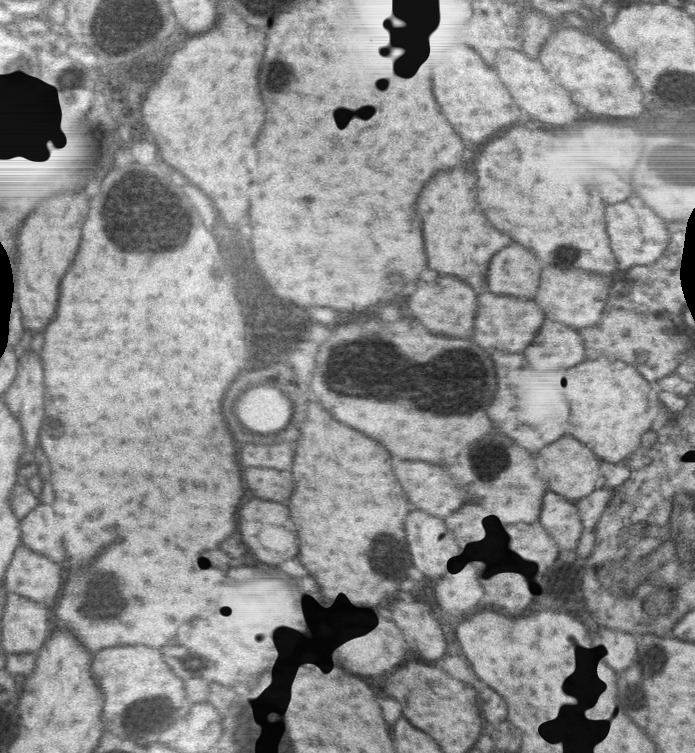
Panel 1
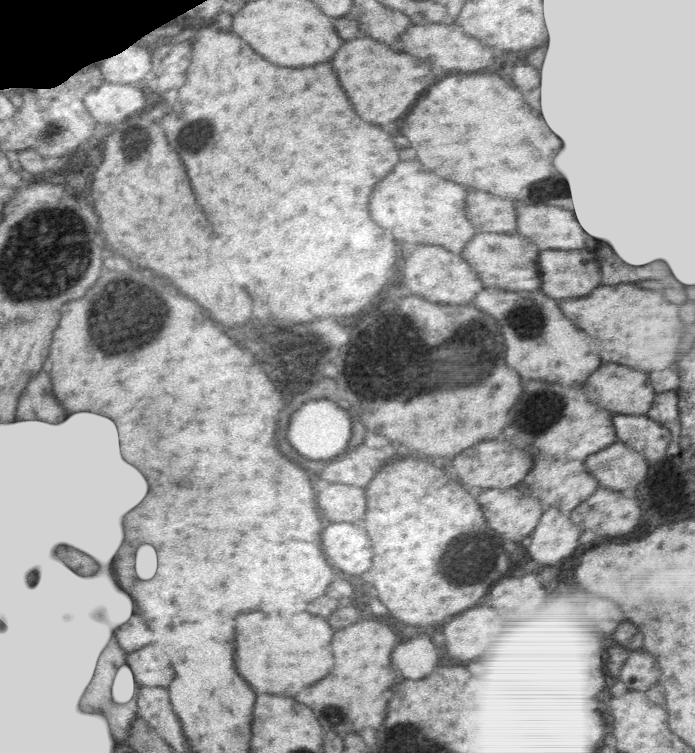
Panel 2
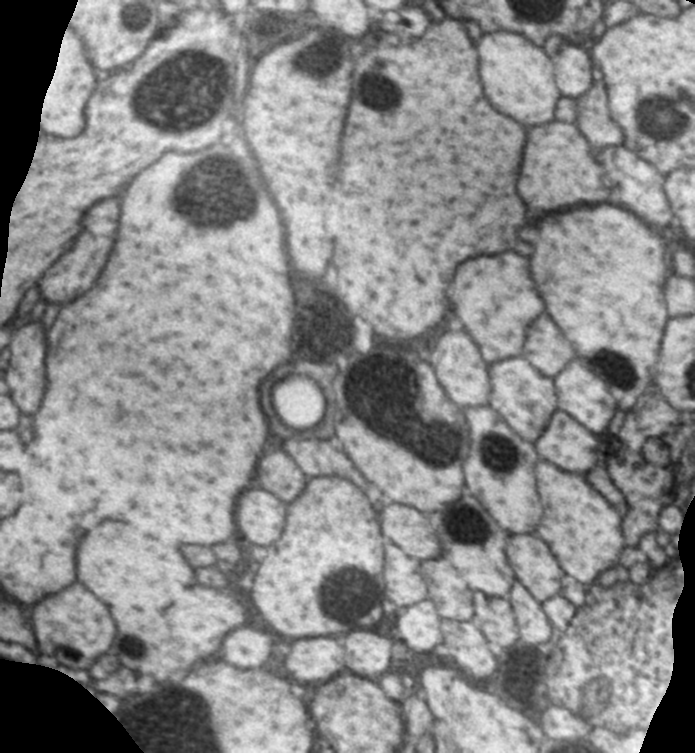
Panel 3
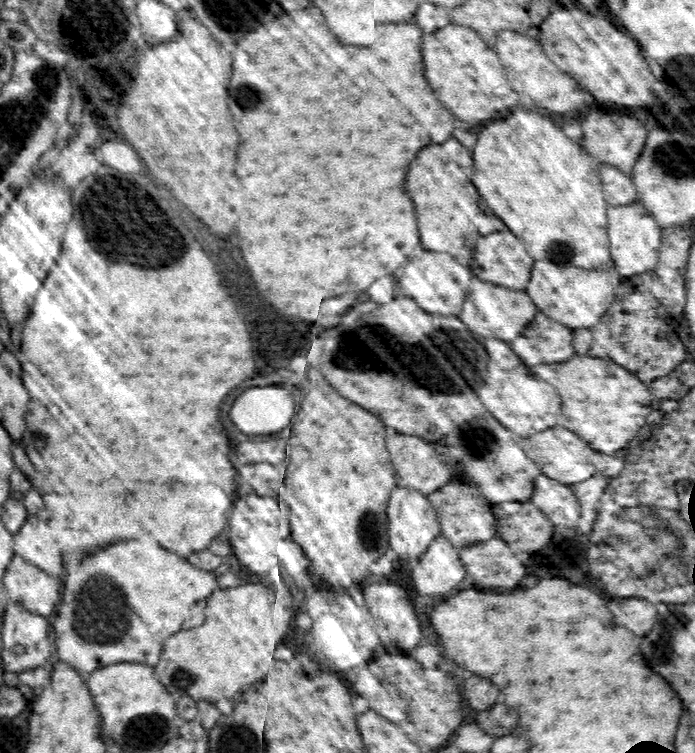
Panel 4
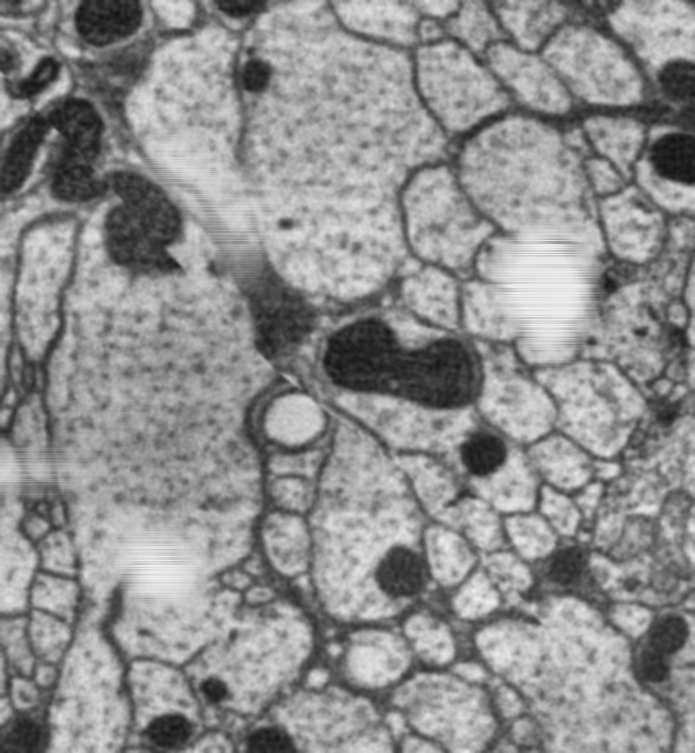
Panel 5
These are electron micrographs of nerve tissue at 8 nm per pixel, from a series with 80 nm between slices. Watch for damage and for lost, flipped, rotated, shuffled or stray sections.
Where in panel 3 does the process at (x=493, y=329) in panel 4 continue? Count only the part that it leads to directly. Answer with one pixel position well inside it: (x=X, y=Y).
(x=524, y=398)

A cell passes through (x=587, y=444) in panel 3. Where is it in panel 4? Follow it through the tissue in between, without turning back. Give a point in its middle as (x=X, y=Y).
(x=547, y=342)

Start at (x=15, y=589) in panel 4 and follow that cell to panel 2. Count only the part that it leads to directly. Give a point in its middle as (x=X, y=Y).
(x=150, y=666)

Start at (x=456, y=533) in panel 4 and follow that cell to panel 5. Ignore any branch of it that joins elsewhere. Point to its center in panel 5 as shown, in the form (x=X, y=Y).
(x=478, y=530)

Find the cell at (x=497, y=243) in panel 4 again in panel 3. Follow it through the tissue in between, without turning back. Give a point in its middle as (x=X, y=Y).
(x=546, y=348)

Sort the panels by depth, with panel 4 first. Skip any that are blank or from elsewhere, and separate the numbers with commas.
4, 1, 5, 2, 3

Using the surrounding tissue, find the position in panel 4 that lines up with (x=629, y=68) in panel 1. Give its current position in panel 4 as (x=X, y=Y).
(x=645, y=56)

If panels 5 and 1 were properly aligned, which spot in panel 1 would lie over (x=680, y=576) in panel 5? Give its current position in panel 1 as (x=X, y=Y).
(x=676, y=601)

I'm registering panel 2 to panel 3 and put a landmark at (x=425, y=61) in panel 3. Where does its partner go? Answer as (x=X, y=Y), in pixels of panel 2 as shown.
(x=212, y=82)

